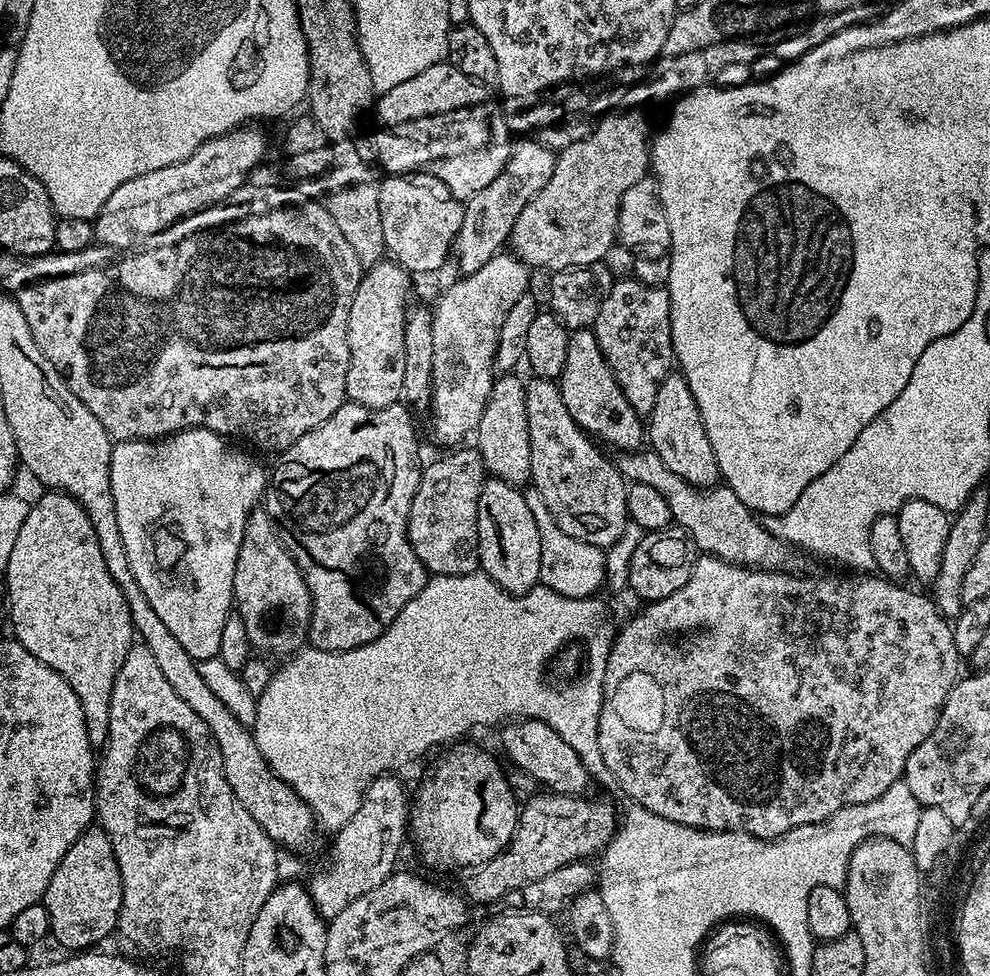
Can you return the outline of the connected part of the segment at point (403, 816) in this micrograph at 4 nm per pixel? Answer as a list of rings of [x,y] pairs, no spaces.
[[[385,774],[370,782],[366,794],[362,798],[362,806],[358,806],[357,812],[350,817],[350,822],[342,826],[340,831],[331,837],[332,861],[325,866],[321,872],[312,876],[312,881],[307,881],[308,893],[312,895],[314,906],[319,910],[325,921],[333,920],[354,898],[374,890],[374,886],[382,886],[386,878],[397,871],[396,859],[400,856],[400,847],[406,844],[406,833],[408,832],[408,809],[410,807],[410,792],[404,789],[404,784],[399,780],[399,775]]]

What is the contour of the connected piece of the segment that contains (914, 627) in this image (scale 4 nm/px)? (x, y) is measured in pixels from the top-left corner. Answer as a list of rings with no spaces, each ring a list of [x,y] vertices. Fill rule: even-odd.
[[[700,554],[696,557],[692,573],[686,579],[686,584],[681,589],[664,597],[661,600],[653,600],[629,622],[621,627],[616,633],[616,640],[610,650],[610,658],[606,662],[606,674],[604,675],[604,701],[598,718],[598,747],[602,749],[602,762],[606,762],[606,770],[610,770],[615,787],[620,787],[629,797],[633,804],[640,804],[646,810],[658,814],[662,818],[670,818],[670,822],[678,822],[682,826],[702,828],[705,832],[745,832],[755,836],[758,840],[774,840],[785,836],[790,830],[807,824],[823,824],[826,818],[830,818],[838,810],[846,806],[854,806],[862,802],[874,802],[894,782],[898,782],[904,774],[904,767],[914,754],[918,746],[934,730],[934,726],[940,717],[942,706],[955,686],[962,658],[954,646],[954,634],[952,624],[936,609],[936,601],[931,595],[920,592],[911,592],[908,588],[900,588],[899,583],[893,582],[879,574],[844,574],[848,576],[804,576],[805,574],[793,574],[790,572],[763,572],[761,568],[743,568],[741,564],[731,564],[725,560],[719,560],[717,556]],[[680,635],[680,644],[675,644],[671,636]]]

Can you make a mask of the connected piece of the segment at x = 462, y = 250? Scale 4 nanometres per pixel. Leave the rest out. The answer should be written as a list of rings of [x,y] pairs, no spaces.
[[[520,138],[513,143],[512,153],[498,178],[490,182],[483,190],[478,190],[464,204],[464,217],[462,226],[456,235],[454,245],[454,264],[461,269],[463,275],[469,276],[474,274],[474,270],[482,270],[490,258],[494,258],[501,251],[500,248],[509,243],[514,222],[518,222],[518,214],[526,206],[528,200],[533,200],[550,182],[550,174],[554,174],[557,153],[553,149],[547,148],[546,145],[540,144],[537,140]]]

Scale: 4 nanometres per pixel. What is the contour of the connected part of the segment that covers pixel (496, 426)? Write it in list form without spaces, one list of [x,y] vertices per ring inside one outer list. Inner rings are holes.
[[[504,374],[493,379],[486,410],[474,433],[474,446],[482,454],[485,473],[489,477],[523,489],[531,481],[530,426],[526,422],[526,384],[516,374]]]

